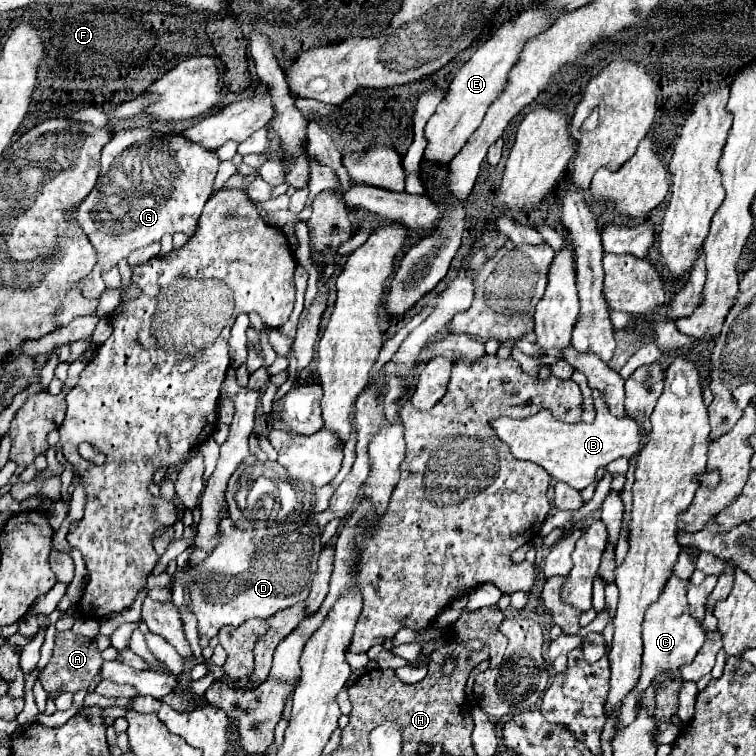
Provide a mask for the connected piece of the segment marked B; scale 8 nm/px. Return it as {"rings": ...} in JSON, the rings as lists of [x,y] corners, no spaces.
{"rings":[[[600,394],[596,396],[596,412],[598,414],[592,424],[586,422],[568,424],[548,414],[548,410],[540,410],[534,416],[518,420],[504,416],[492,420],[492,430],[502,442],[510,446],[514,458],[536,462],[554,480],[566,482],[576,490],[584,490],[588,484],[596,482],[596,474],[602,472],[612,460],[636,456],[638,448],[646,442],[638,422],[632,420],[630,416],[624,418],[612,416]]]}

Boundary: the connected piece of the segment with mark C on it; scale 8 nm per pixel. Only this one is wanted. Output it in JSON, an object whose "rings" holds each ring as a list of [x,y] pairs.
{"rings":[[[672,576],[668,580],[664,592],[660,594],[660,598],[646,610],[646,618],[642,622],[642,640],[644,640],[642,674],[636,684],[636,690],[632,690],[632,692],[628,692],[628,696],[624,696],[624,702],[620,708],[620,726],[632,724],[632,718],[636,718],[636,708],[642,700],[642,692],[654,682],[654,688],[656,688],[656,734],[652,738],[658,736],[658,732],[660,732],[658,726],[662,722],[670,722],[670,718],[678,712],[678,694],[680,694],[680,686],[684,682],[680,678],[680,666],[692,662],[692,658],[702,648],[704,638],[706,638],[702,624],[698,620],[694,620],[688,612],[686,588],[688,588],[686,580]]]}

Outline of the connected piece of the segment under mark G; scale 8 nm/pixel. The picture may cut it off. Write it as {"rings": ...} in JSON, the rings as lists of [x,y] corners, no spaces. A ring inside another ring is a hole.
{"rings":[[[124,128],[102,148],[100,164],[102,172],[94,190],[74,212],[98,256],[92,276],[76,284],[88,300],[100,298],[104,290],[102,274],[132,250],[148,246],[164,234],[186,232],[192,236],[196,232],[202,208],[212,196],[212,182],[220,160],[216,152],[204,150],[182,136],[160,136],[150,128]],[[106,190],[112,190],[108,192],[110,196],[106,196]]]}

